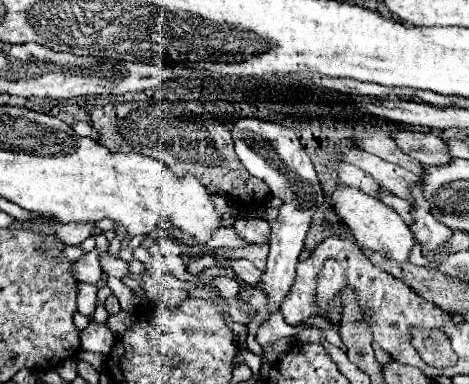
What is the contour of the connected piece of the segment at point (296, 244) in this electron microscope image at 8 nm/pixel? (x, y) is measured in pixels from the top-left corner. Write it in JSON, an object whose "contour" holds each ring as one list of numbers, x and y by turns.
{"contour":[[240,118,234,122,234,128,230,130,230,134,236,146,236,154,244,164,244,168,252,176,264,180,270,186,272,194,282,200,280,214,270,230,270,256,268,256,264,274,258,282,258,288,268,298,268,308,272,314,276,308,282,306,284,298,292,288,298,256,304,250,304,238,310,230,312,214,324,202,324,192,320,188,316,170,308,154,300,146,298,136,292,128,286,128,282,124,268,122,268,120,258,120,258,118]]}

